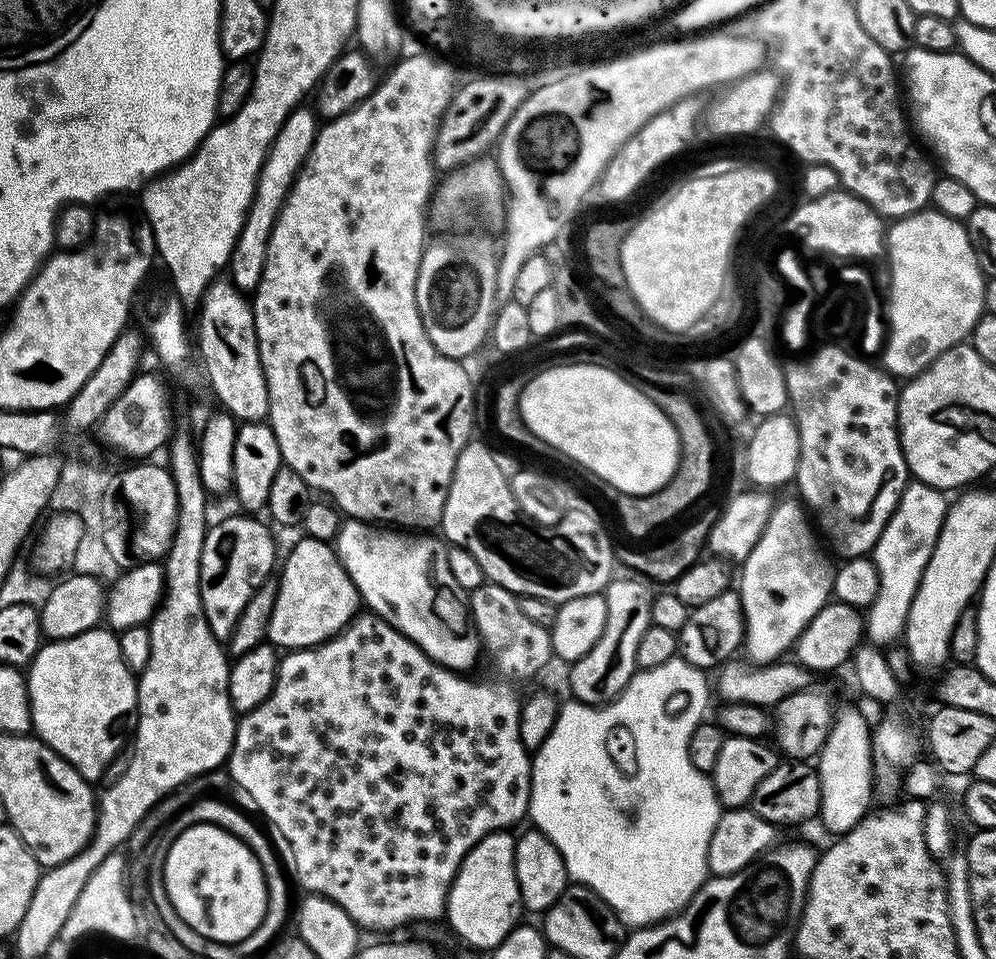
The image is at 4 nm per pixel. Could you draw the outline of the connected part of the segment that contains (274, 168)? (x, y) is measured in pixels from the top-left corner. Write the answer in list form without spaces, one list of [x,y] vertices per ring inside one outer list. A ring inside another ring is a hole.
[[[307,106],[296,108],[286,118],[282,130],[278,130],[278,138],[274,138],[272,148],[268,151],[268,157],[260,171],[260,177],[256,183],[256,193],[252,199],[252,205],[248,208],[248,217],[240,231],[238,242],[232,251],[230,261],[230,279],[241,292],[245,294],[255,293],[258,282],[262,278],[262,270],[266,262],[266,250],[270,242],[272,228],[276,224],[276,216],[280,212],[284,199],[292,189],[292,183],[304,161],[308,158],[308,151],[316,140],[318,123],[316,124],[317,113],[311,112]],[[232,272],[232,273],[231,273]]]

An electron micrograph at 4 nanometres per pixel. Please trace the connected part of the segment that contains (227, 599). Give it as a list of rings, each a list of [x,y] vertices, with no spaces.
[[[237,514],[209,527],[202,546],[200,593],[206,622],[210,622],[210,630],[221,642],[228,641],[238,614],[242,614],[246,602],[250,602],[254,593],[273,575],[275,564],[277,567],[276,540],[262,521]]]

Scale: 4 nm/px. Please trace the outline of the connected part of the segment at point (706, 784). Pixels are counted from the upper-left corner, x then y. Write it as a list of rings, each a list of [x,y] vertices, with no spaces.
[[[677,658],[670,662],[662,662],[662,666],[654,666],[653,668],[645,668],[637,671],[635,676],[625,685],[621,692],[617,693],[613,699],[602,705],[595,704],[581,704],[579,702],[565,703],[561,707],[558,718],[554,722],[554,730],[550,730],[550,734],[546,738],[546,742],[542,742],[540,748],[535,749],[534,755],[531,757],[532,762],[532,788],[528,791],[528,814],[527,819],[532,820],[531,827],[537,832],[546,834],[546,838],[550,838],[550,842],[554,842],[554,846],[558,846],[558,850],[562,854],[562,858],[566,862],[566,870],[569,877],[577,884],[583,884],[585,888],[597,892],[605,902],[614,910],[614,914],[619,918],[625,926],[629,929],[635,930],[637,928],[647,928],[653,924],[659,924],[668,919],[669,916],[675,916],[676,913],[681,912],[684,907],[689,904],[694,898],[694,894],[704,885],[705,880],[709,879],[710,873],[708,871],[708,847],[710,846],[710,838],[714,834],[714,826],[718,826],[718,818],[722,811],[720,797],[716,794],[716,785],[705,773],[698,770],[698,766],[694,766],[694,762],[690,762],[690,734],[694,734],[694,726],[698,726],[704,719],[704,707],[708,704],[708,688],[710,692],[710,680],[707,680],[705,669],[695,668],[689,660]]]

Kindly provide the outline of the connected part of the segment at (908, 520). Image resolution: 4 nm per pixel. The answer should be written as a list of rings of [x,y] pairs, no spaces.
[[[920,481],[907,483],[887,526],[883,528],[879,542],[873,548],[872,559],[879,570],[880,584],[875,602],[866,612],[865,635],[867,641],[876,647],[889,647],[904,633],[905,619],[908,617],[914,594],[917,593],[926,562],[933,554],[947,512],[948,498],[945,496],[947,495],[941,489]]]

